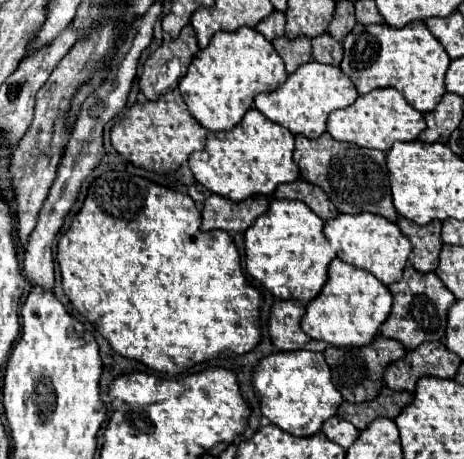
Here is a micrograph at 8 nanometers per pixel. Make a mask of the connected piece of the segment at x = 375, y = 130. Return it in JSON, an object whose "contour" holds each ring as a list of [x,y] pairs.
{"contour":[[[376,89],[372,93],[360,95],[350,107],[332,111],[328,117],[328,133],[336,141],[356,143],[358,147],[390,151],[394,141],[416,141],[426,129],[424,115],[410,107],[410,103],[396,89]]]}

